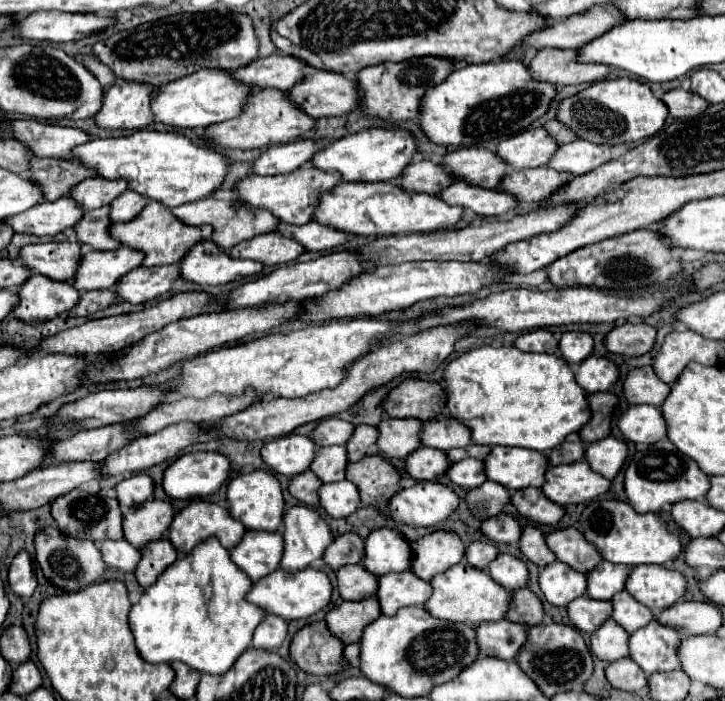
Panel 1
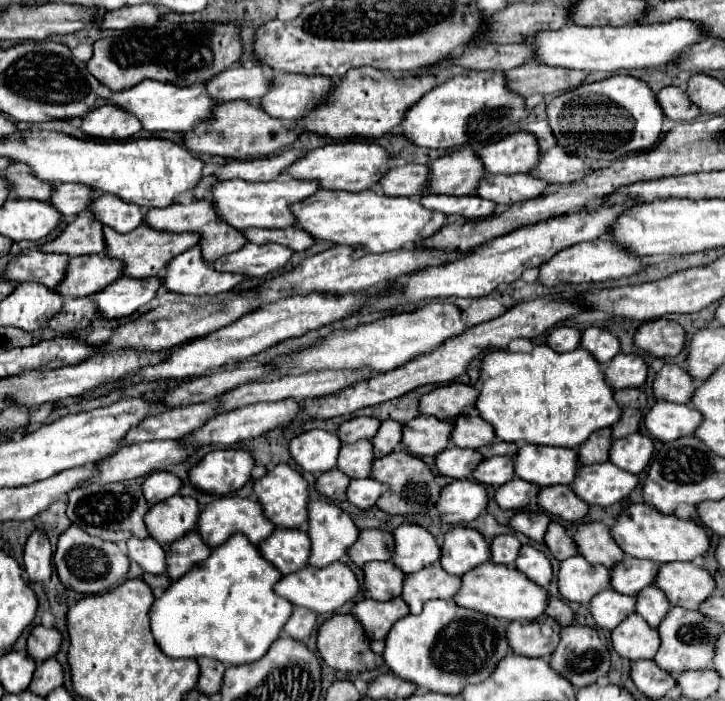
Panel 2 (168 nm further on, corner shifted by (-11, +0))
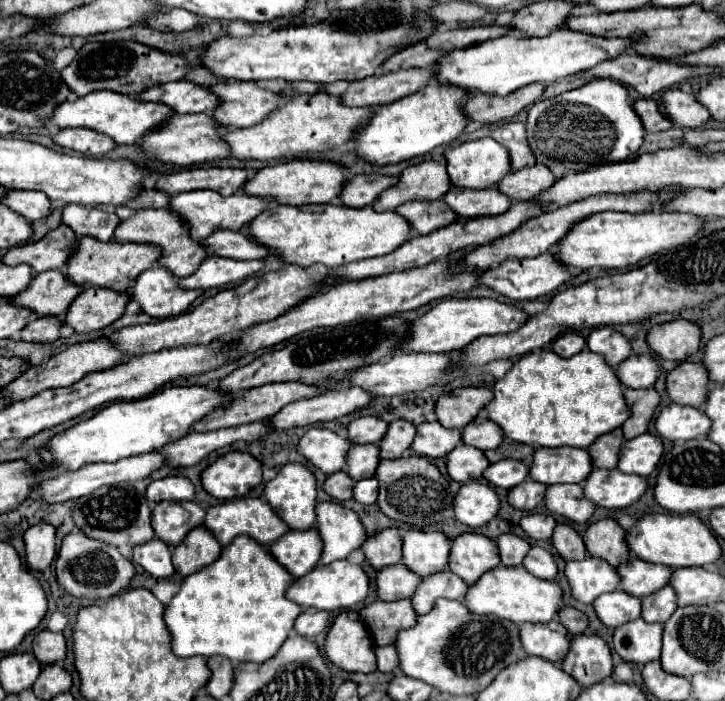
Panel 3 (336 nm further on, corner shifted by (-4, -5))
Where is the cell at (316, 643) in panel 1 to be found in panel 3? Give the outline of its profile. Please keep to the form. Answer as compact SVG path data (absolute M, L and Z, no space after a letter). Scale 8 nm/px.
M341 612L325 638L325 656L345 672L375 672L373 640L357 612Z

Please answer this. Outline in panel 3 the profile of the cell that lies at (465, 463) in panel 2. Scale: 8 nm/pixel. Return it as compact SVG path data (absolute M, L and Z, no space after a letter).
M459 444L447 454L447 474L455 482L479 480L487 466L489 466L489 460L485 458L485 454L471 446Z

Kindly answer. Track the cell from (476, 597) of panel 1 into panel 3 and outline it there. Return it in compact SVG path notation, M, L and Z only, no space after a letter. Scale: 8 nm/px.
M497 566L485 572L477 580L477 584L469 586L469 592L465 594L463 604L473 614L493 614L497 618L511 620L515 624L549 622L557 616L561 608L561 588L555 582L531 576L523 566L517 566L517 568Z

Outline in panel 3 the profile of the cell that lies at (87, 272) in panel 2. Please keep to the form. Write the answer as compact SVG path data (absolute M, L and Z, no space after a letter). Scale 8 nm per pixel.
M49 270L35 276L27 290L13 296L13 304L33 310L37 316L63 316L69 304L79 296L83 288L69 284L61 270Z

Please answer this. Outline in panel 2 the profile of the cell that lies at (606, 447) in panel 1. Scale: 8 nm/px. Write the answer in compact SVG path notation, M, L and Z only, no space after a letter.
M632 433L624 439L614 439L610 451L610 463L624 471L642 473L654 453L654 441L646 433Z

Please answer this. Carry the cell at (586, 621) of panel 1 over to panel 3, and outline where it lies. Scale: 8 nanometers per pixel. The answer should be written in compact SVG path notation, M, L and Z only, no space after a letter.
M621 590L609 592L605 596L599 596L593 602L597 618L607 626L607 628L617 628L625 622L631 622L639 618L641 614L641 600L635 596L629 596Z

